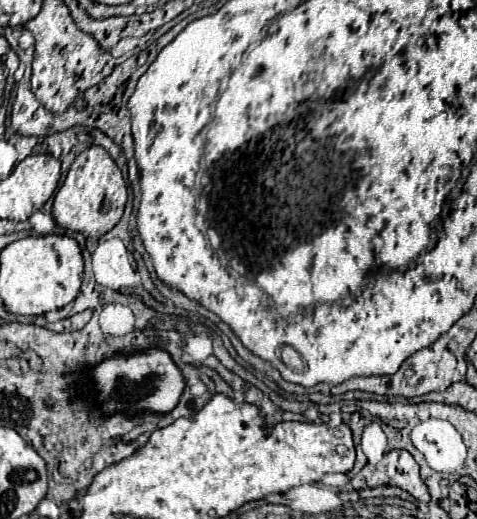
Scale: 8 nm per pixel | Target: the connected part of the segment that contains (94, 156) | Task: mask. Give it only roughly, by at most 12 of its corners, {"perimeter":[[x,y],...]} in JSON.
{"perimeter":[[103,147],[73,161],[55,223],[101,239],[119,223],[127,185]]}

